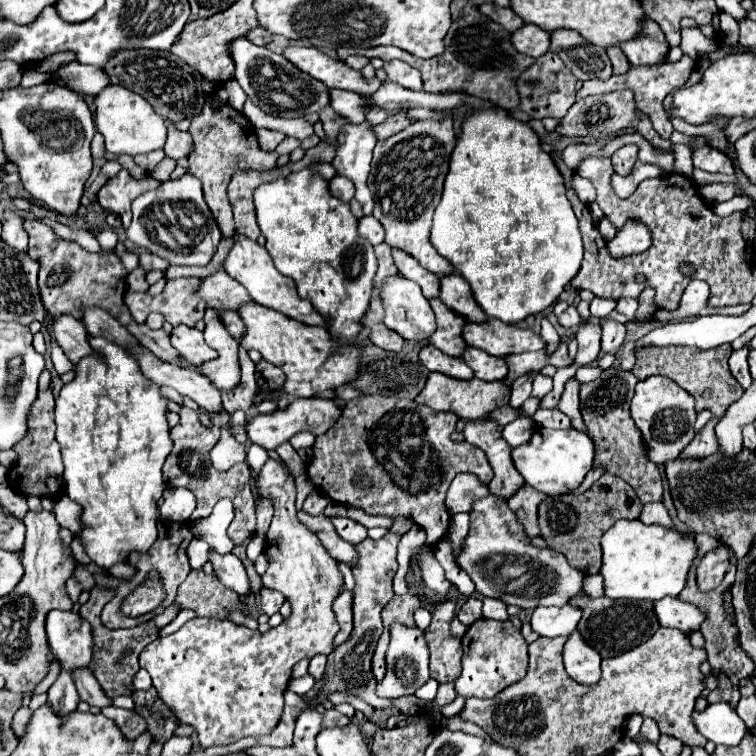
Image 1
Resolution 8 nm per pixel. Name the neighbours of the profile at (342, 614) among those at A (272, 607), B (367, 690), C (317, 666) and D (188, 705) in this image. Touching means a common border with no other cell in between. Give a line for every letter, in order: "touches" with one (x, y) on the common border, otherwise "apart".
A: apart
B: touches (353, 620)
C: apart
D: touches (335, 617)

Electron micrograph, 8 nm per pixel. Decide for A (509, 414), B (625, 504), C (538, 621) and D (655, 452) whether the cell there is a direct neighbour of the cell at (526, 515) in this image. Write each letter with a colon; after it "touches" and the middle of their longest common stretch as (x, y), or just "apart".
A: apart
B: touches (538, 515)
C: apart
D: apart

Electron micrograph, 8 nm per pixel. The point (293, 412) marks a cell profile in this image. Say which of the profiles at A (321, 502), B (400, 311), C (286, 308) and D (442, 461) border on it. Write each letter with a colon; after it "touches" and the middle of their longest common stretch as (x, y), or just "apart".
A: apart
B: apart
C: apart
D: touches (331, 427)

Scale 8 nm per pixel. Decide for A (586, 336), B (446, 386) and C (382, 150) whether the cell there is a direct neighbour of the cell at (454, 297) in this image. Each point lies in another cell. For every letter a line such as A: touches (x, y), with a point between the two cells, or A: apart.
A: apart
B: apart
C: touches (449, 274)

